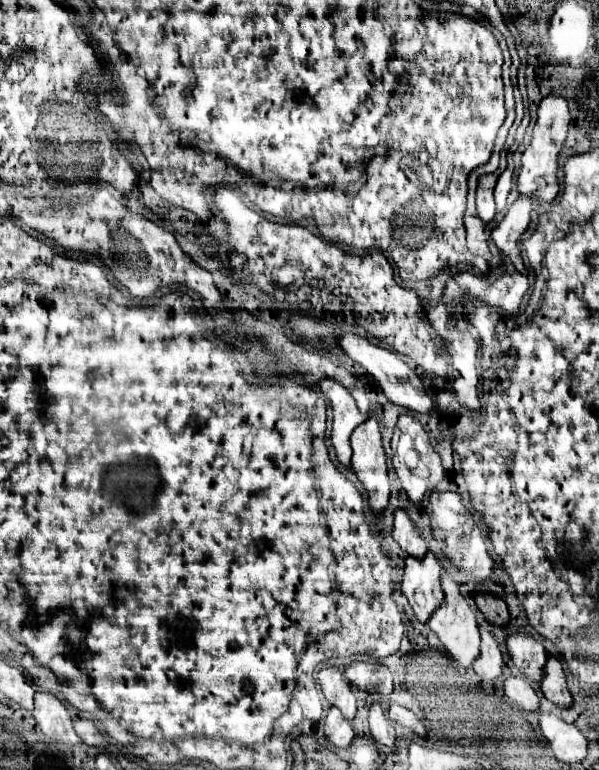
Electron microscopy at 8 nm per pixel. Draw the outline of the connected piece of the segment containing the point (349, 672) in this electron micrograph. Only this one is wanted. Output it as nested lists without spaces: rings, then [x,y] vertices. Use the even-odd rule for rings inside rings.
[[[352,662],[344,668],[344,676],[350,684],[366,692],[390,694],[394,688],[390,670],[378,662]]]

